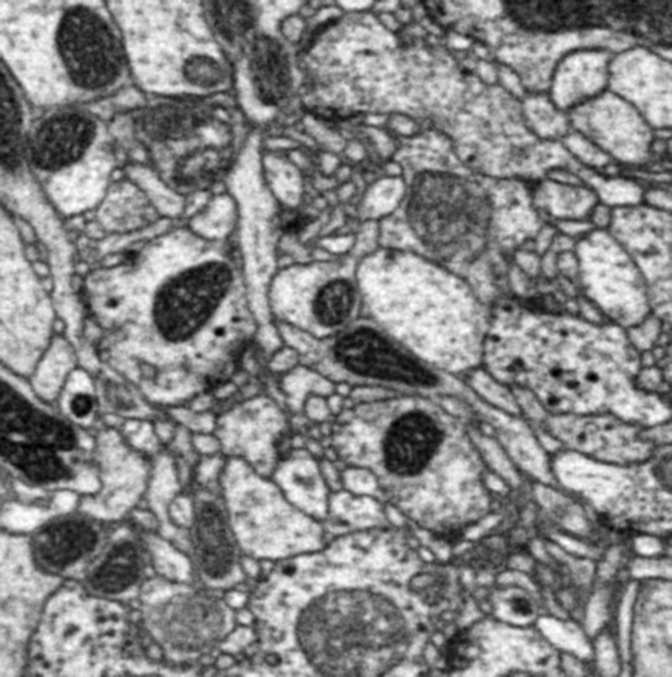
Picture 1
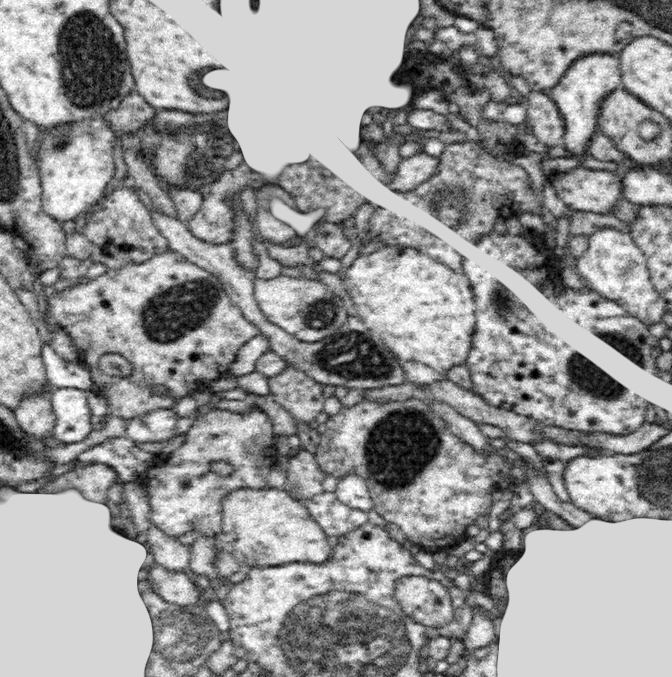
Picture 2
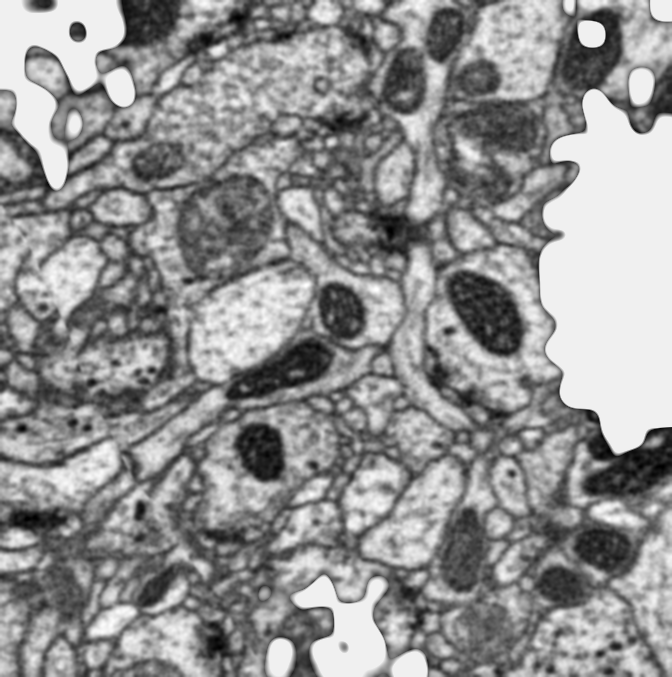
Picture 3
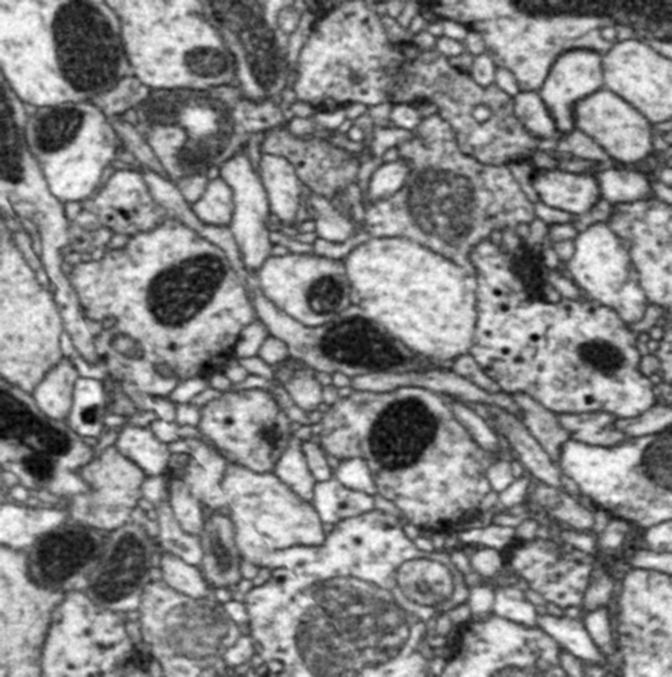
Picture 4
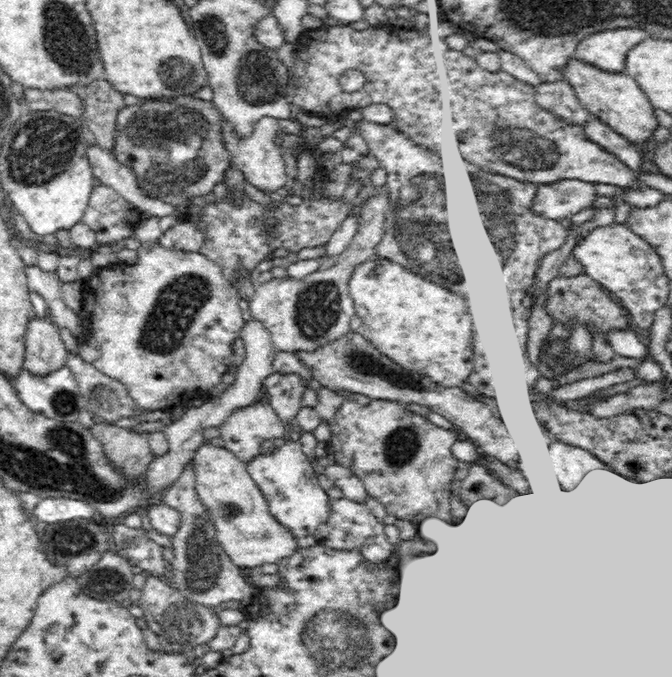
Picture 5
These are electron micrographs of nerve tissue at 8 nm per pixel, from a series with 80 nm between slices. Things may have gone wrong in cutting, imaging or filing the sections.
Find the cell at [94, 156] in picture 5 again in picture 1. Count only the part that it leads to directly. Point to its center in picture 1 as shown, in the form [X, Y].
[169, 204]

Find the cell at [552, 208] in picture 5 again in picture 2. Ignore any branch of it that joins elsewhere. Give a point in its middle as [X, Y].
[601, 192]

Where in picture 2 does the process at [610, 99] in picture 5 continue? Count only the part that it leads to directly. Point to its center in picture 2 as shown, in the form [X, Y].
[621, 114]

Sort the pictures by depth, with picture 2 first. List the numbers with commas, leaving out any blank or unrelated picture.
2, 4, 1, 3, 5

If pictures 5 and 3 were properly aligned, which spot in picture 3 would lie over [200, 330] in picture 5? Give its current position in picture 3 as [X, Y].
[463, 335]

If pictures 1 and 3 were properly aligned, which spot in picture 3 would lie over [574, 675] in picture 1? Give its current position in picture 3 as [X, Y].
[92, 667]

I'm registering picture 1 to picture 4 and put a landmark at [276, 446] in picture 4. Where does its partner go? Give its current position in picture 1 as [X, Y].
[282, 455]

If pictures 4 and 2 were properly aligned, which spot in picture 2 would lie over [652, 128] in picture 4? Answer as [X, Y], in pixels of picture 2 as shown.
[668, 124]

